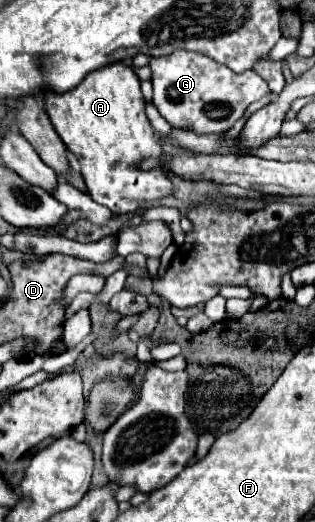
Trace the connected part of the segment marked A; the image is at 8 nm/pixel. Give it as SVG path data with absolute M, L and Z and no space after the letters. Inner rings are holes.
M114 62L90 72L68 92L58 94L46 90L42 98L54 130L66 148L76 154L94 202L106 206L114 214L124 214L133 213L140 202L160 201L172 194L172 182L162 168L148 172L136 168L142 158L156 158L162 154L162 146L144 114L140 80L124 62Z

